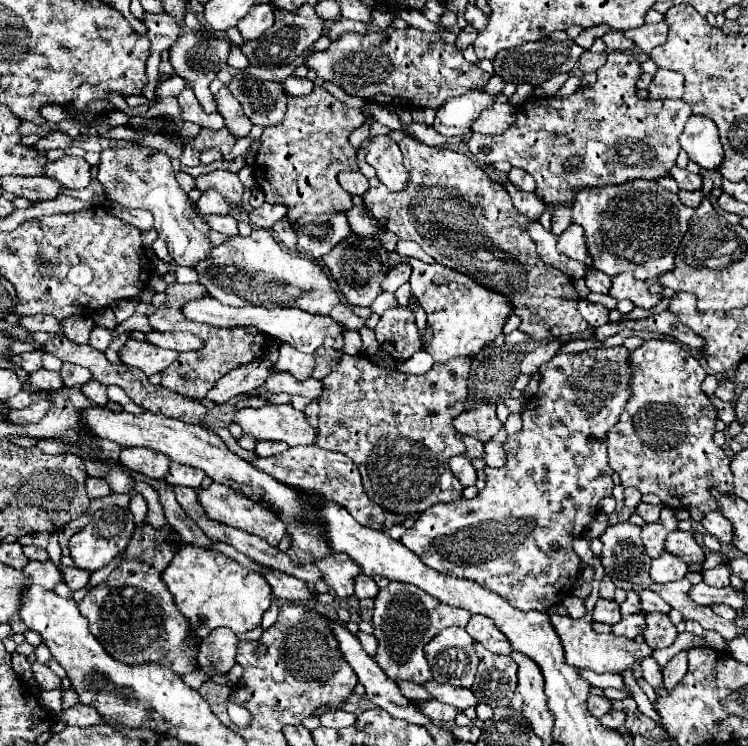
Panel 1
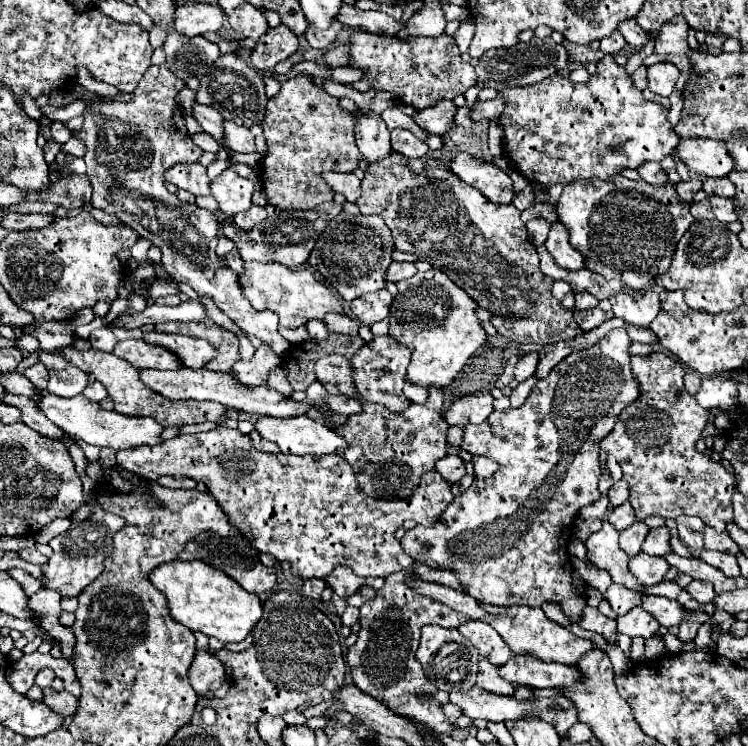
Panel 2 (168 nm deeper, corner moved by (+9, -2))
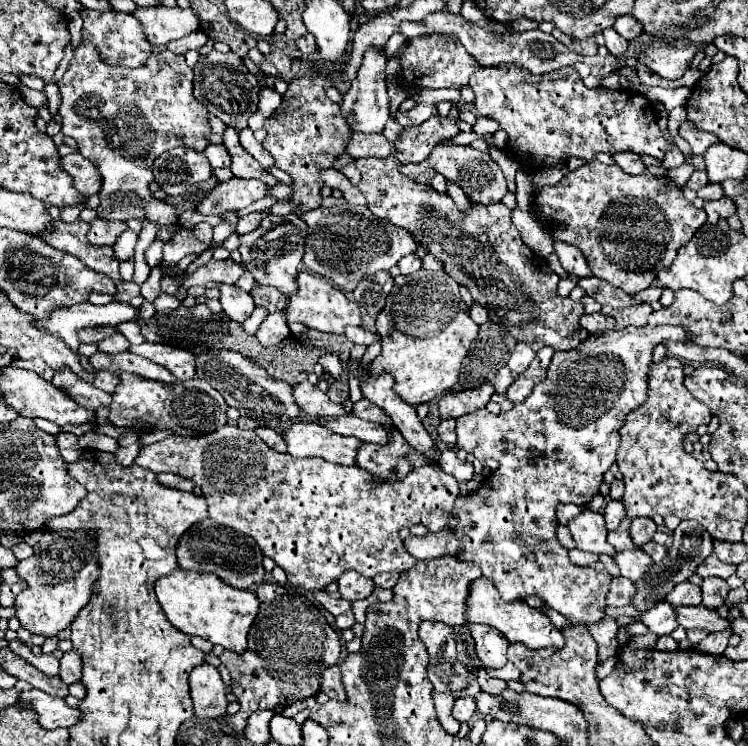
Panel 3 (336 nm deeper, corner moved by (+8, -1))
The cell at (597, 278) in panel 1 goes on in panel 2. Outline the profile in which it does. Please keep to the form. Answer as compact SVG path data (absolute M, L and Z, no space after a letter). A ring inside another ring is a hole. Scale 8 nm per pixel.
M581 291L581 293L575 293L575 301L577 301L577 309L591 309L591 307L597 307L597 303L599 303L599 299L595 299L595 295L591 295L591 293L585 293L585 291Z

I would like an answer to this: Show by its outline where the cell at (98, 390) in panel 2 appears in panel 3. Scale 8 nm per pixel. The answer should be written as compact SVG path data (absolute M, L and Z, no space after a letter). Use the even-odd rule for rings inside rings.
M96 372L96 380L94 380L94 386L112 394L114 388L118 386L118 374L116 372Z

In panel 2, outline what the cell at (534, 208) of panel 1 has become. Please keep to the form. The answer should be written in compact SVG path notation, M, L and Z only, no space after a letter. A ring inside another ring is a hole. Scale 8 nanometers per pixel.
M457 153L451 161L451 169L459 179L483 191L483 195L493 203L509 205L513 201L513 183L505 171L493 163L471 157L469 153Z

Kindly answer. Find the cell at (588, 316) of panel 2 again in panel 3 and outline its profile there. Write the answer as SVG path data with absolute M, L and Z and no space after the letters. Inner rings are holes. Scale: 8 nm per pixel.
M600 312L596 314L584 314L580 318L580 326L584 330L588 330L588 334L598 334L598 332L606 332L614 328L614 318L612 316L604 316Z

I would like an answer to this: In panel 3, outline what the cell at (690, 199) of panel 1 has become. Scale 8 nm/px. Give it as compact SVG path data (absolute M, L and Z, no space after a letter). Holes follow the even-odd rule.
M694 170L694 174L690 176L690 180L688 180L686 186L692 188L692 190L700 190L706 184L708 184L708 176L704 174L704 170Z

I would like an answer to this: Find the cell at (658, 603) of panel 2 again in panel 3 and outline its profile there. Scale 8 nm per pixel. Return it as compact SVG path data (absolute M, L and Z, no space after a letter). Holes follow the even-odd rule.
M702 604L700 606L678 606L676 608L676 618L680 626L688 628L700 628L706 632L722 632L722 630L732 630L730 620L720 618L716 610L708 610Z

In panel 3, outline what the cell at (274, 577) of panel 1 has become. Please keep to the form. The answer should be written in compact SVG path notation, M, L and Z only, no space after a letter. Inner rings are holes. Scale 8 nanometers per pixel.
M206 518L204 522L196 522L196 526L188 528L178 546L176 546L178 566L184 570L196 570L196 572L210 572L216 574L226 584L240 588L240 590L254 590L264 580L264 568L262 558L264 554L256 546L254 538L248 538L240 532L234 532L228 526L222 526L214 522L212 518Z

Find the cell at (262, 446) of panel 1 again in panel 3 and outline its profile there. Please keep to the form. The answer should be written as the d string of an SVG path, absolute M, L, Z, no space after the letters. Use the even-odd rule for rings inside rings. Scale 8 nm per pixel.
M256 428L256 434L270 446L274 448L276 452L286 452L286 442L284 442L284 436L272 428Z

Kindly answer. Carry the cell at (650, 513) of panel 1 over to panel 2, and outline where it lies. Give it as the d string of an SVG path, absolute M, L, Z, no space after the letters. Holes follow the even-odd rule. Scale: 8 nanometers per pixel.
M629 501L623 503L623 505L619 505L619 507L615 507L615 509L609 513L609 523L611 523L615 529L619 529L619 531L631 527L635 521L637 521L637 519L635 519L635 509L631 507Z

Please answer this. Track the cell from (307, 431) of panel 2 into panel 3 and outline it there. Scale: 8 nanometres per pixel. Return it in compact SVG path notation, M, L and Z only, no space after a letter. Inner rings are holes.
M296 422L284 432L288 442L288 452L298 458L324 458L328 462L356 464L356 452L362 446L356 438L344 438L342 434L332 434L332 430L316 422Z

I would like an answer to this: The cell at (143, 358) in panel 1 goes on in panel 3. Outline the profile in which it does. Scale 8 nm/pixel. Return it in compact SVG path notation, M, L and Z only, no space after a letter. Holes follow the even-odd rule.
M144 342L140 346L130 346L130 352L164 366L166 370L170 370L170 374L174 374L176 380L190 380L196 374L196 356L190 350L170 344Z

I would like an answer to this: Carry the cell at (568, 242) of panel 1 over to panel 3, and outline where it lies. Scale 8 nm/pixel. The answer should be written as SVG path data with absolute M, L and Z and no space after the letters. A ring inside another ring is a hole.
M556 240L556 242L554 242L554 252L556 252L556 256L560 258L560 264L564 266L564 270L566 270L568 274L574 274L574 276L578 276L578 278L594 276L592 270L590 270L590 266L588 266L588 262L586 262L586 258L584 258L584 254L582 254L576 246Z

